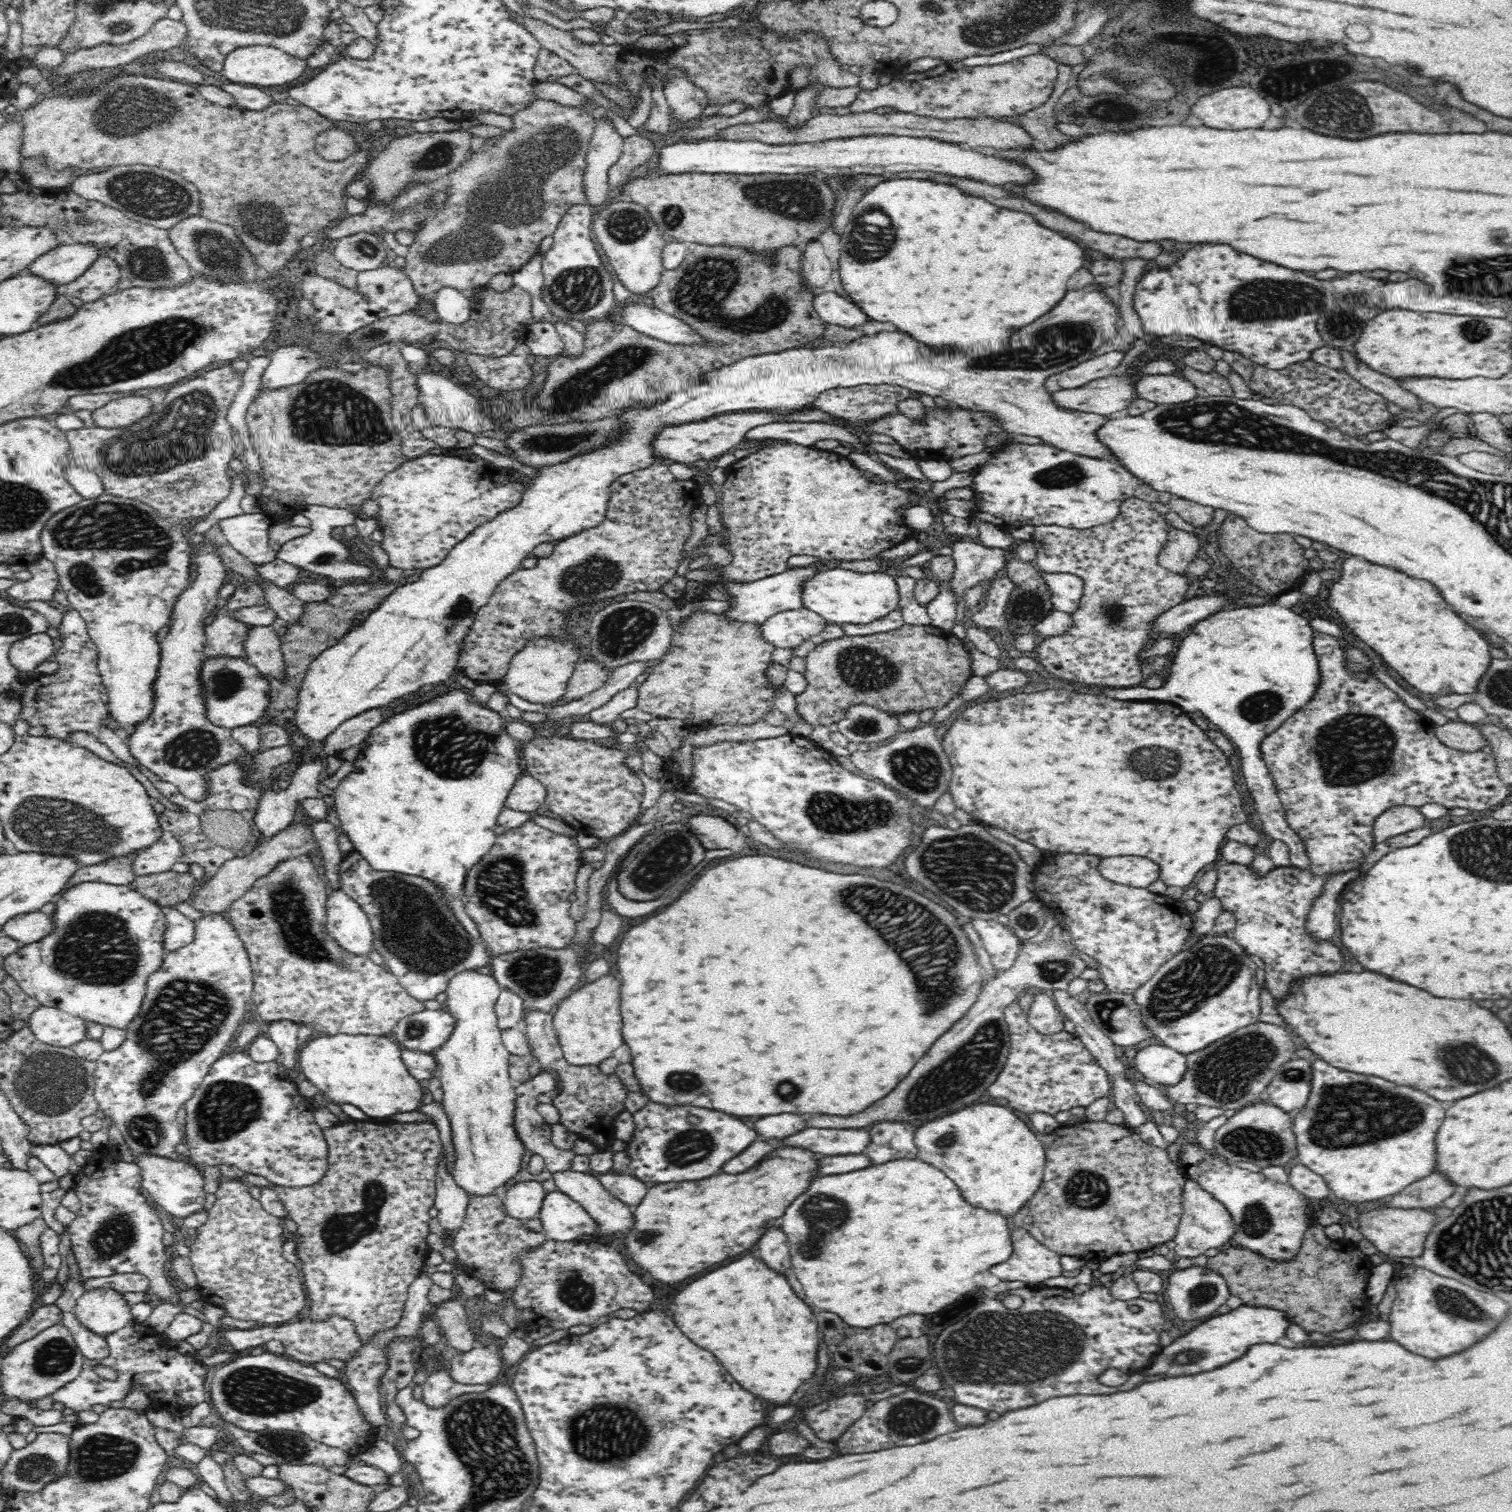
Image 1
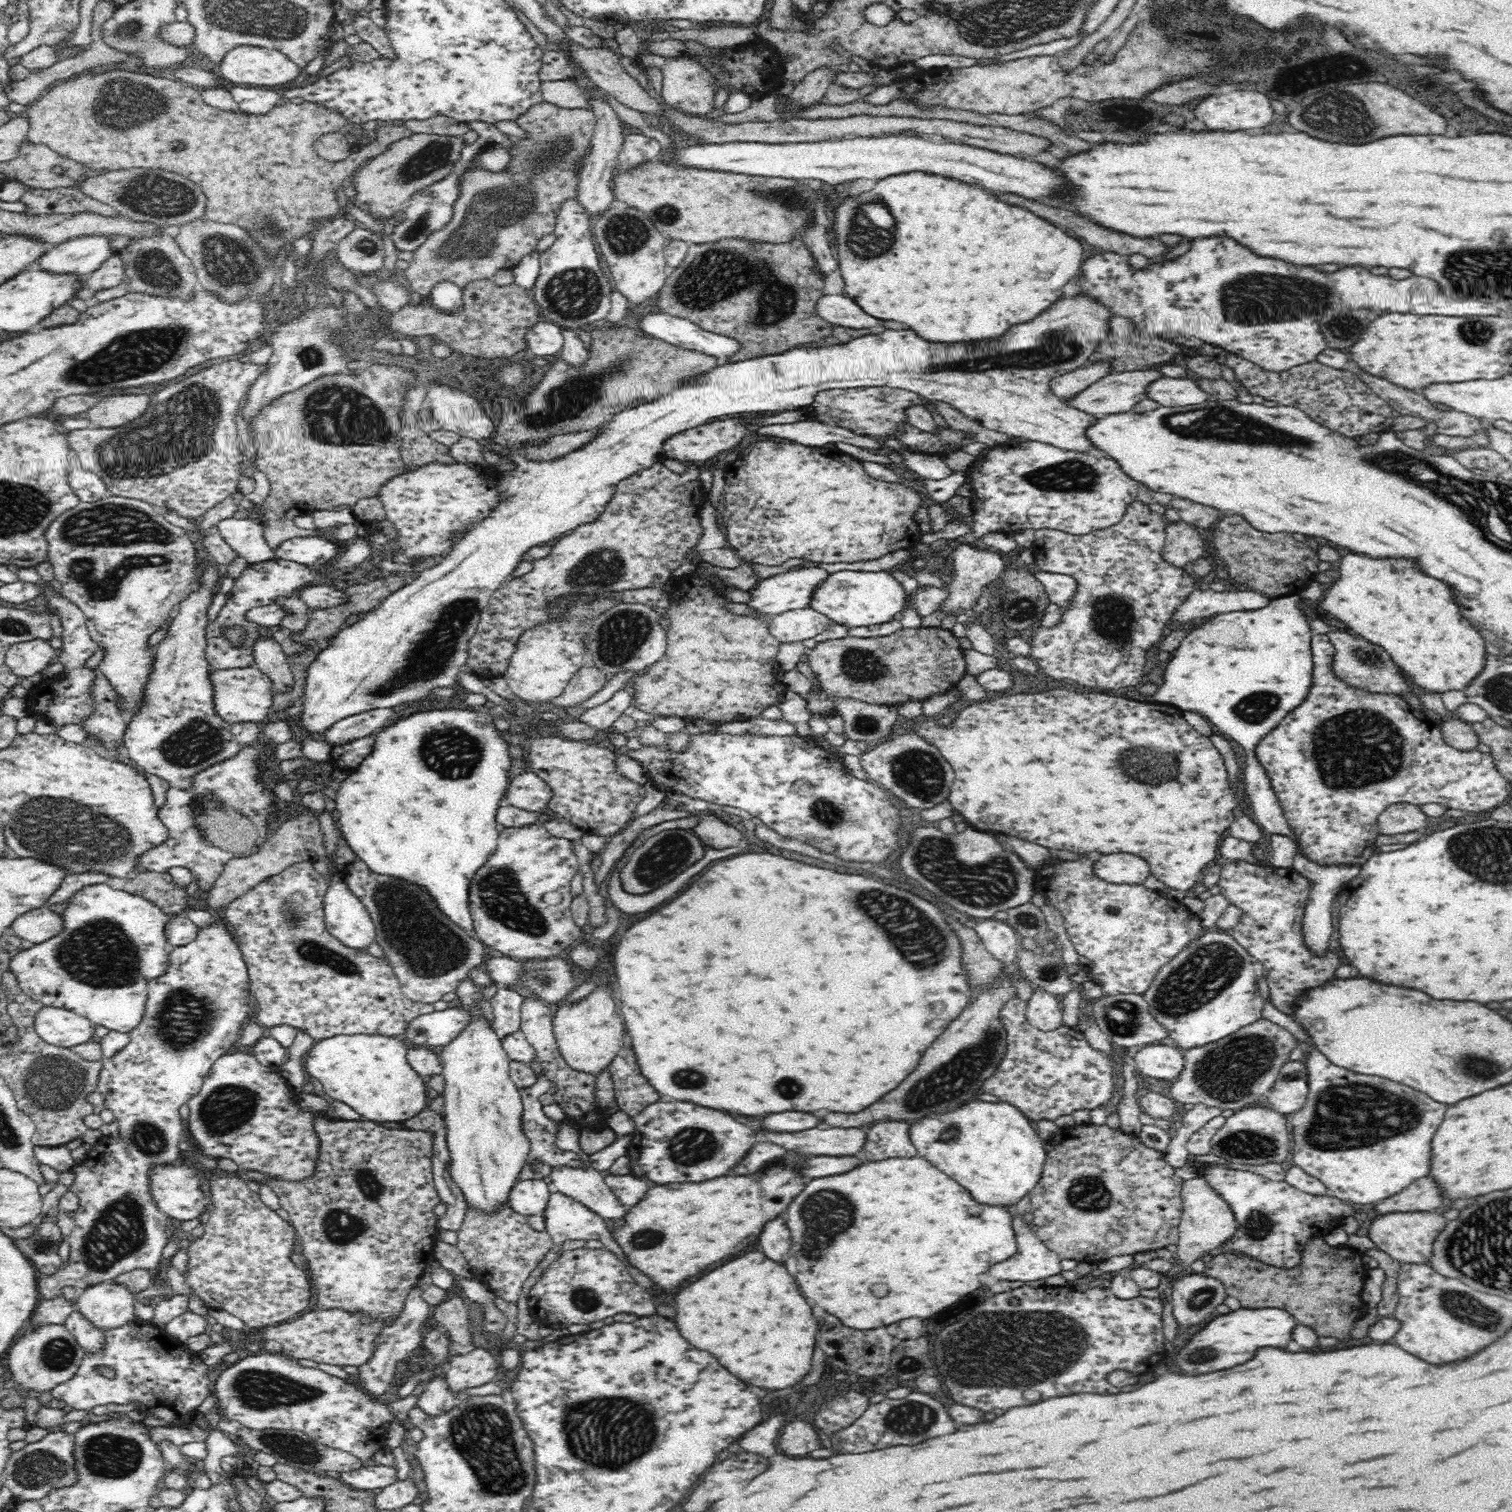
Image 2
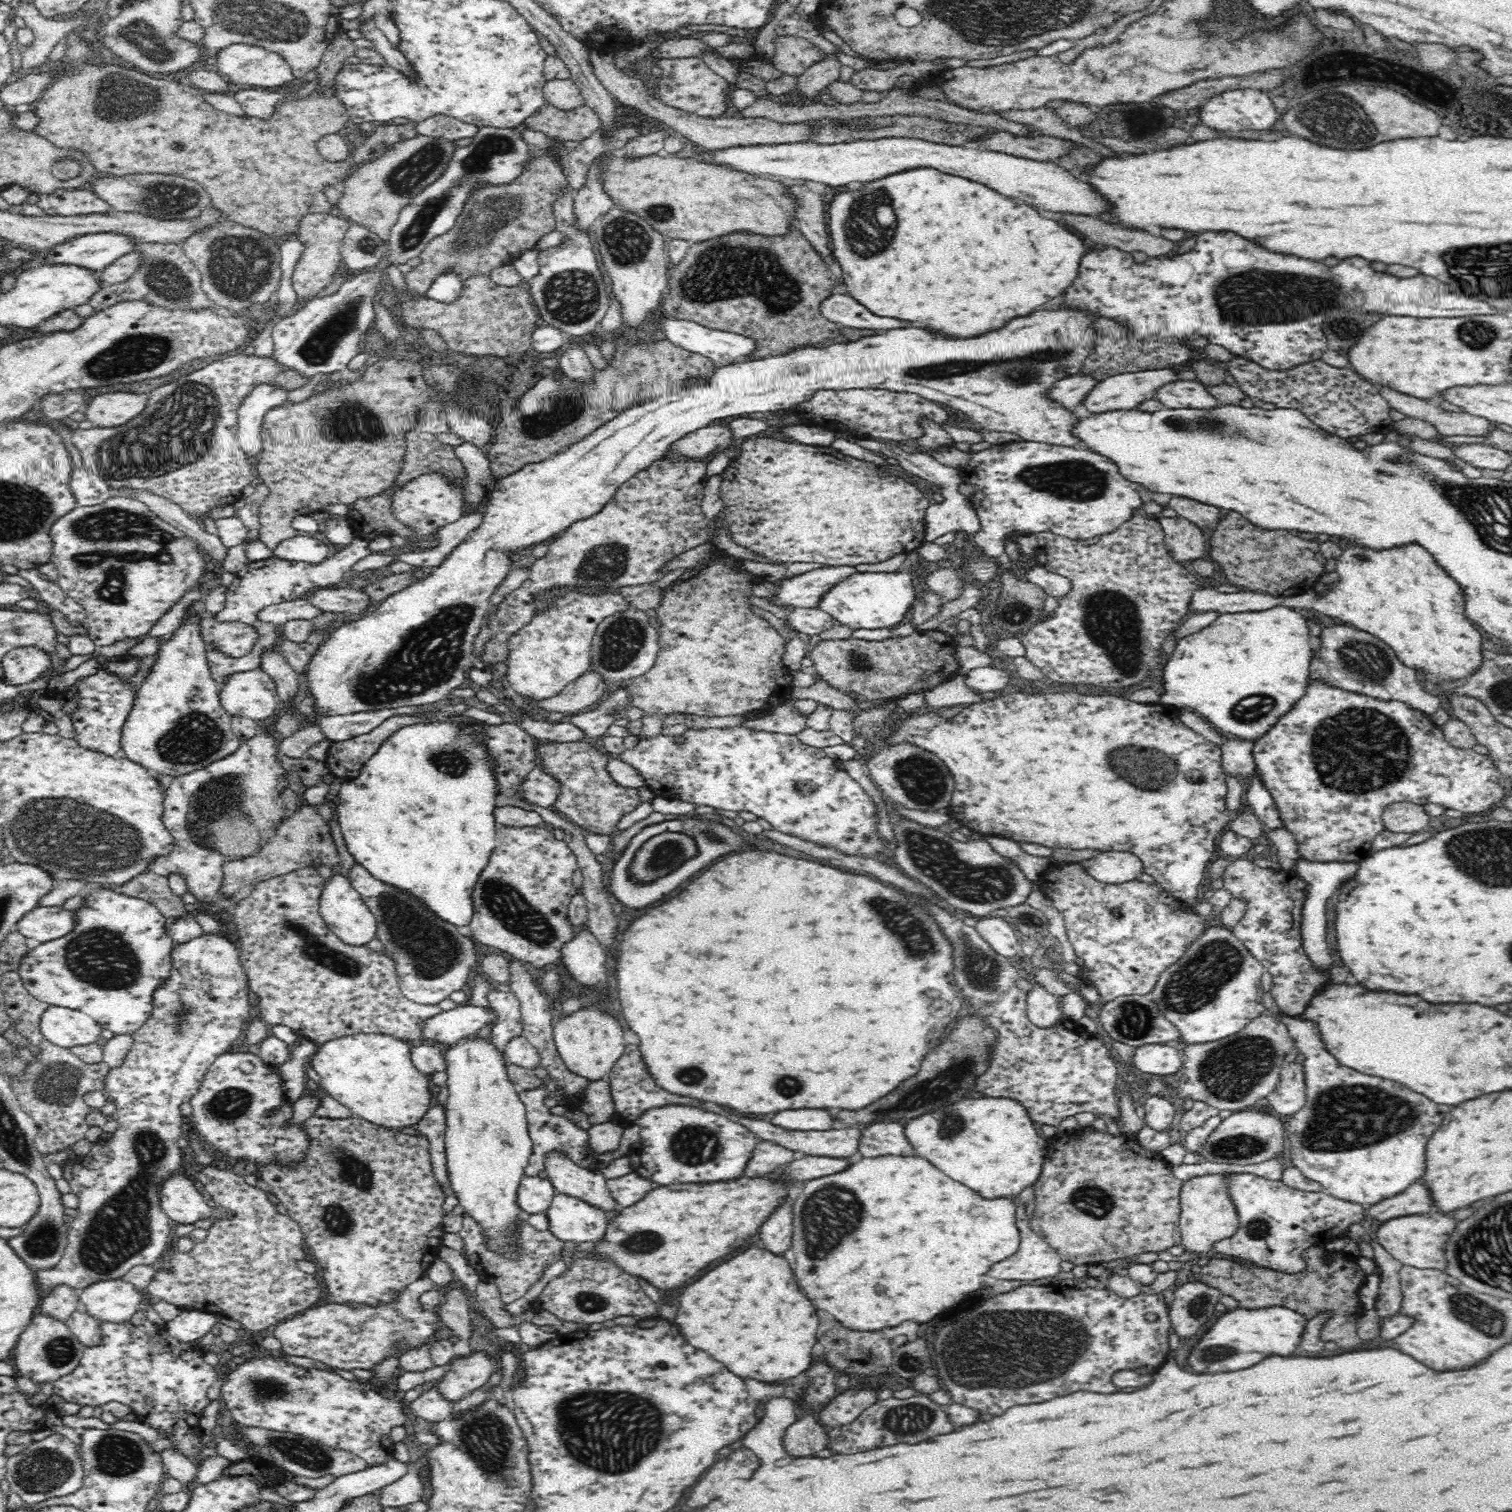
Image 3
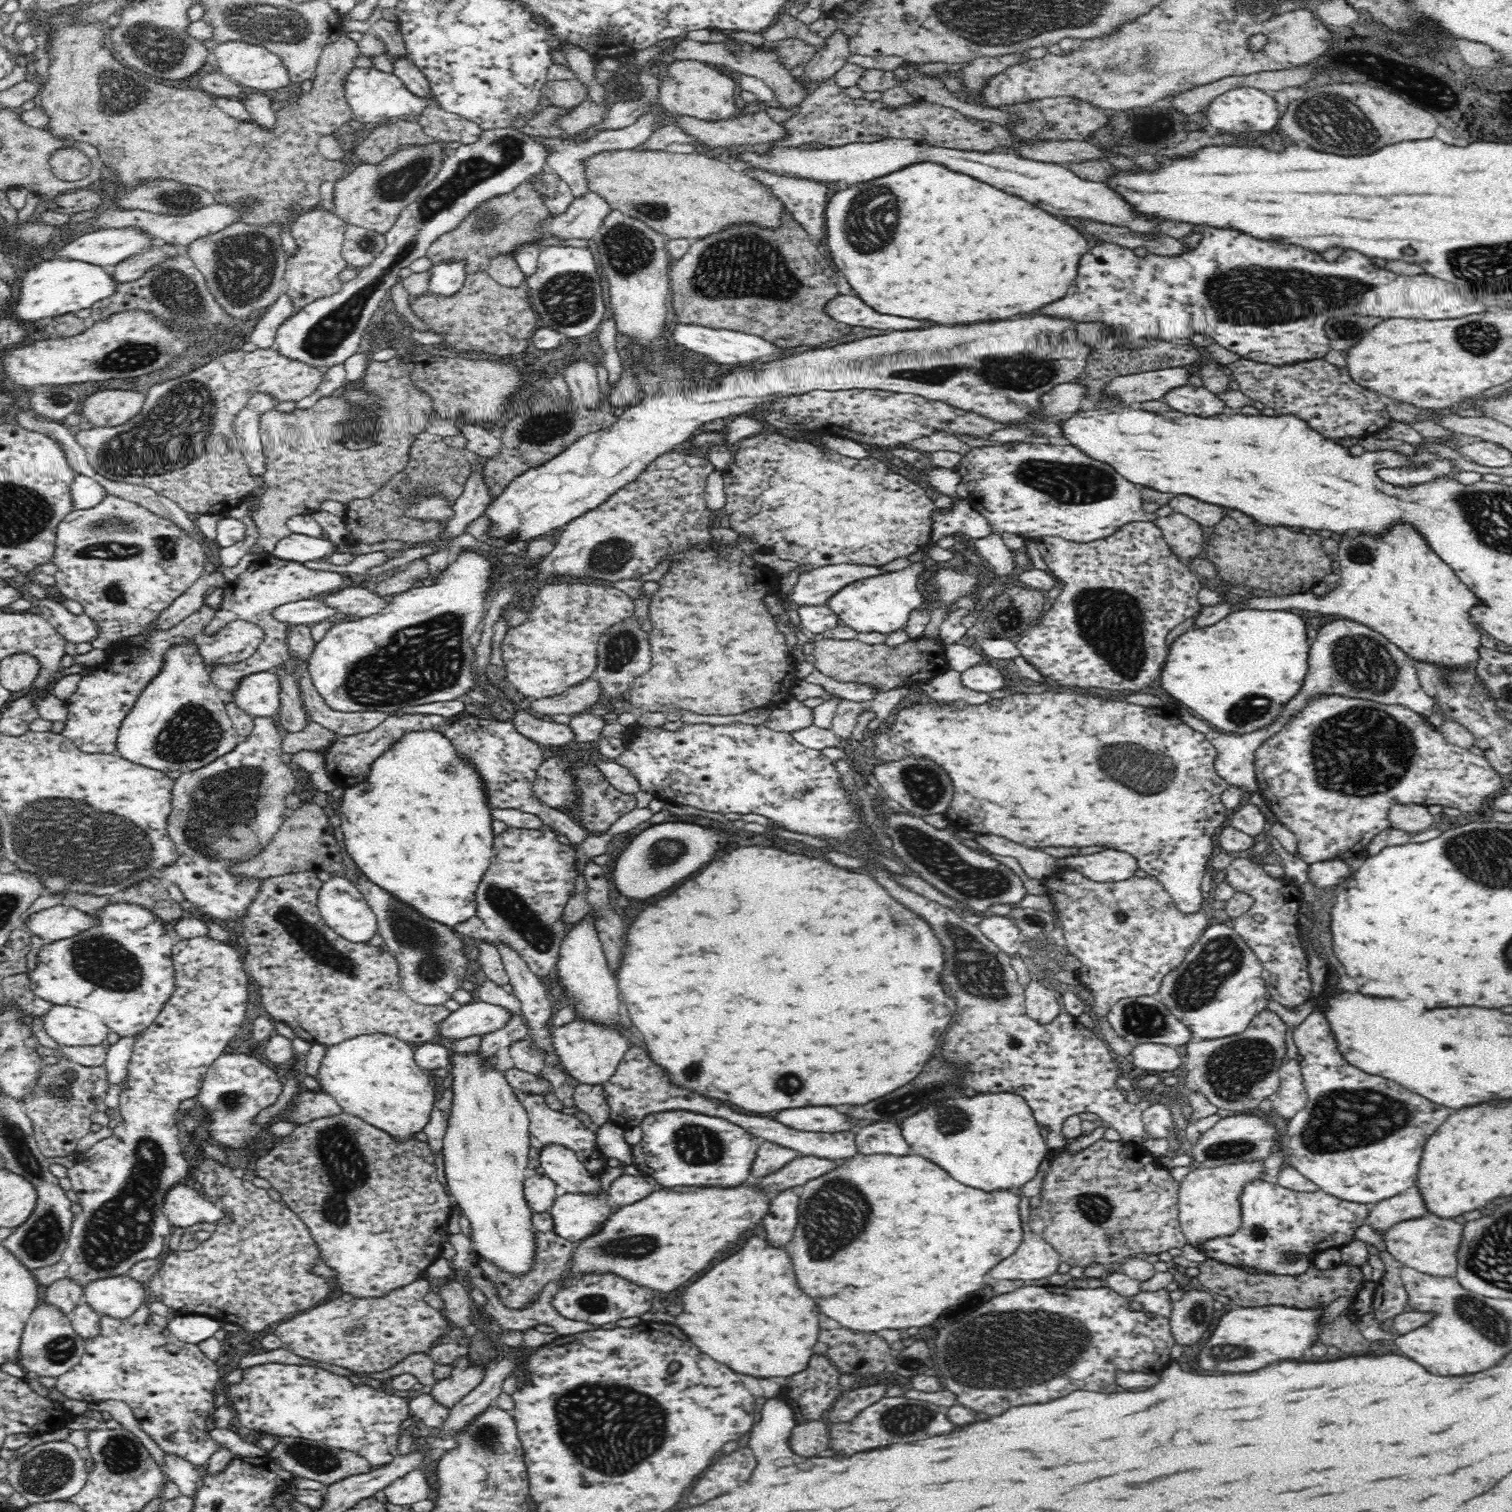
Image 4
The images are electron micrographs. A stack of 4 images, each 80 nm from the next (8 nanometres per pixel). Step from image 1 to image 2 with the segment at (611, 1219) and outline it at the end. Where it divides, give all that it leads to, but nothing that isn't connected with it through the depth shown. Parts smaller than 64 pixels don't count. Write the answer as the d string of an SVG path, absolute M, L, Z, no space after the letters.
M558 1165L551 1168L549 1177L554 1192L560 1192L587 1205L607 1220L609 1225L613 1225L624 1218L627 1208L620 1204L611 1188L608 1188L605 1175L605 1172L592 1166L583 1169Z

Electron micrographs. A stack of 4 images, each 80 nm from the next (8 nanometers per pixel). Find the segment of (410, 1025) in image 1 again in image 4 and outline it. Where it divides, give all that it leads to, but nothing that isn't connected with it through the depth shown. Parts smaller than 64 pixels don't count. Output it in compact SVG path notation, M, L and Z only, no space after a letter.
M475 999L452 1012L448 1020L444 1020L440 1031L443 1038L449 1040L482 1036L502 1030L512 1016L512 1009Z

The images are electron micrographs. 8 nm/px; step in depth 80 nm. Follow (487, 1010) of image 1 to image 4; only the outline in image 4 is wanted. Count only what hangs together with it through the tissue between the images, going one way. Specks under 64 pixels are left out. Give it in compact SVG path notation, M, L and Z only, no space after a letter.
M475 1053L452 1054L452 1086L455 1093L454 1107L443 1138L445 1177L448 1190L454 1195L461 1214L469 1221L471 1240L470 1252L477 1264L489 1263L498 1271L516 1279L524 1279L536 1264L536 1232L533 1224L535 1212L528 1206L524 1195L524 1180L530 1174L529 1163L529 1117L520 1105L517 1093L505 1079L502 1072L485 1066Z

